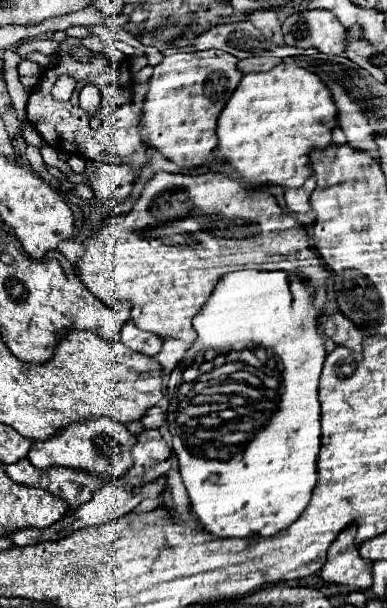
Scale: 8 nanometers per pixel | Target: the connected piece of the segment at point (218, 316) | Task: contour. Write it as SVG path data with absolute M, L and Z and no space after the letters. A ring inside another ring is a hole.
M234 270L234 272L228 272L218 280L210 298L206 300L202 310L194 316L194 330L196 330L198 338L192 342L186 356L172 370L170 382L168 382L168 428L174 438L172 444L174 444L174 452L178 454L178 460L180 460L180 474L182 474L184 486L190 494L192 512L198 516L198 520L204 524L204 528L218 538L246 538L246 536L278 534L280 530L284 530L292 522L296 522L296 518L304 512L304 508L310 502L314 484L316 484L316 458L320 452L318 380L320 380L320 372L322 372L322 366L326 360L326 348L324 348L324 338L318 330L318 312L314 306L312 290L298 274L288 274L282 270ZM208 350L216 350L222 356L224 354L242 356L242 364L238 364L238 368L234 368L234 372L228 374L226 382L214 382L210 386L210 378L208 378L206 382L202 380L202 384L198 384L198 390L196 390L196 382L200 382L196 378L200 378L200 376L198 376L198 368L194 366L194 358Z

